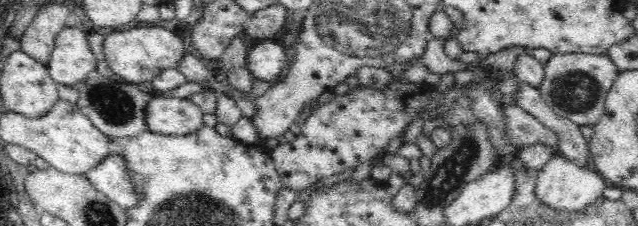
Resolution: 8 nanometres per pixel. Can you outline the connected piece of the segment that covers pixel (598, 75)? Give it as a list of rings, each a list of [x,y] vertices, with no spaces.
[[[564,53],[552,55],[544,64],[545,76],[539,90],[549,109],[553,109],[559,116],[569,118],[578,125],[594,125],[605,108],[606,96],[620,73],[613,60],[607,55],[593,55],[585,53]]]

